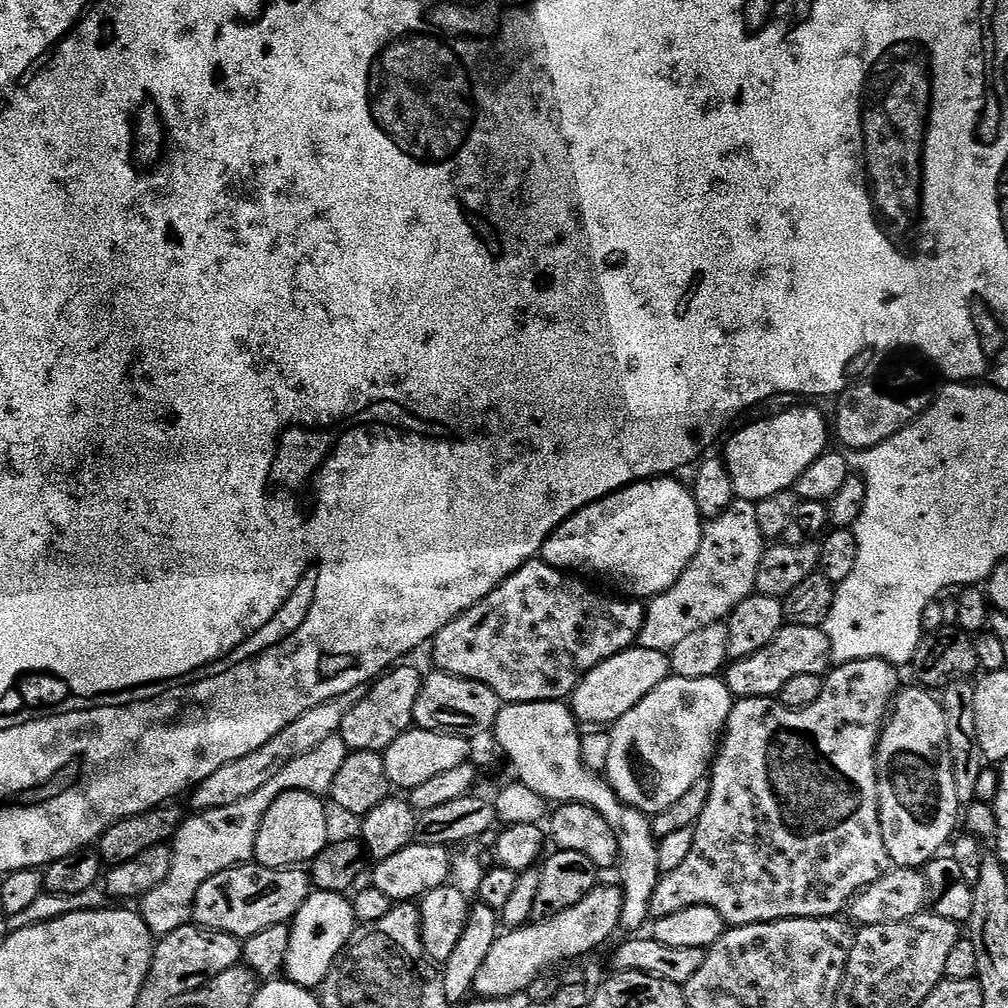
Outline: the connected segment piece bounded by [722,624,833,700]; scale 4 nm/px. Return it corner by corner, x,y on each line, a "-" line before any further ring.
788,624
776,635
774,642
750,658
731,661
723,673
722,679
732,691
733,697
746,698
779,697
782,686
800,674
814,674
823,677
833,663
828,636
823,628

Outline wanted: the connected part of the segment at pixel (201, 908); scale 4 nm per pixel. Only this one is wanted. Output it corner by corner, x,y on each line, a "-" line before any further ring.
249,862
202,882
192,903
192,914
199,927
247,938
270,926
291,922
313,891
312,877
303,867
267,868

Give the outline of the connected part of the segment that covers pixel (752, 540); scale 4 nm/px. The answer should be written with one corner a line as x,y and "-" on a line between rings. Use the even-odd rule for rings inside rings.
733,500
728,511
705,523
698,554
694,554
690,566
682,570
682,578
678,578
670,590
647,601
636,644
646,650
670,654
678,642
702,630
702,626
727,621
738,602
756,592
758,562
762,562
765,547
766,539
759,530
756,504
751,500

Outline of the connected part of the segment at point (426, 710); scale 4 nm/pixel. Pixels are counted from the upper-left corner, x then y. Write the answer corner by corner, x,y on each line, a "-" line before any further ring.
432,670
423,677
418,702
412,715
415,727
425,728
438,734
454,734
465,738
491,733
496,727
502,701
490,686
477,680
467,680
461,676
451,676
449,672

